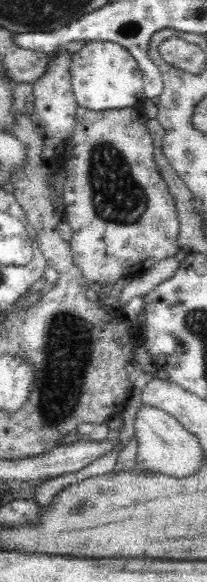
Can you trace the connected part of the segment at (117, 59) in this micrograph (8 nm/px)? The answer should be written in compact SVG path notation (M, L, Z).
M91 41L72 53L69 75L79 107L92 111L137 107L143 97L143 75L138 62L123 45L113 41Z

